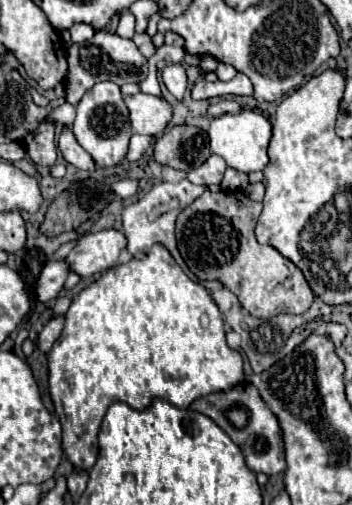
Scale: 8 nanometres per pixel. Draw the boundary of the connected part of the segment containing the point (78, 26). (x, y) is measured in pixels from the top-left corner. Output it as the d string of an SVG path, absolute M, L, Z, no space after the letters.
M75 23L75 25L69 29L69 33L71 33L71 39L73 39L75 43L81 43L81 41L87 41L89 37L93 37L95 29L93 29L91 25L87 25L87 23Z

